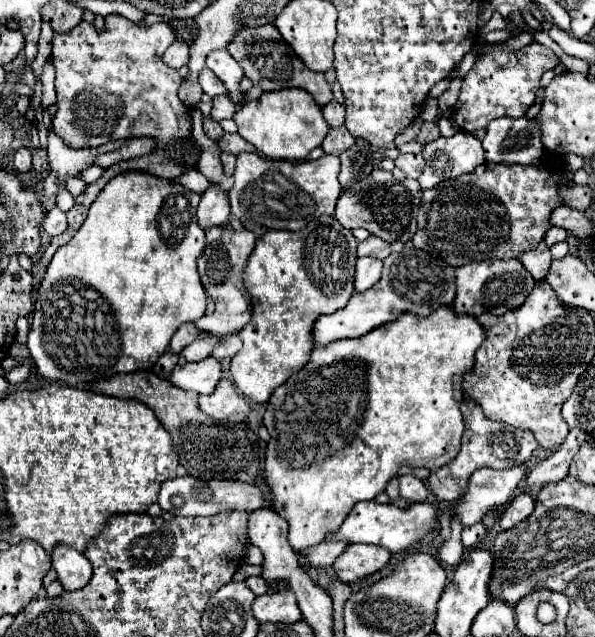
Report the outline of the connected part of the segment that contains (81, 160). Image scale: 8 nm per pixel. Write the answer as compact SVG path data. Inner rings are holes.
M50 131L50 135L48 135L48 165L50 165L50 173L54 173L58 183L66 185L66 181L70 177L78 177L82 171L86 171L90 165L94 165L94 161L102 153L118 151L126 143L128 143L128 139L120 139L120 141L110 141L106 145L100 145L96 149L70 149L70 147L66 147L62 143L62 139L58 135L54 135Z

